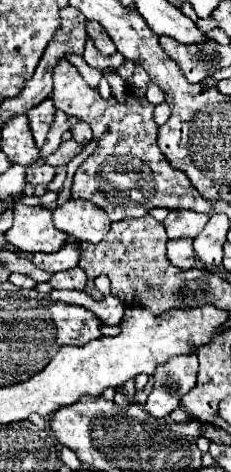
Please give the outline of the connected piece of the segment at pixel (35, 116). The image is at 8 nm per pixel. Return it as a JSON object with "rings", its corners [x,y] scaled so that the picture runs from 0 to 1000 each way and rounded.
{"rings":[[[199,210],[182,214],[165,227],[139,227],[113,244],[121,244],[121,261],[130,261],[130,278],[147,286],[147,299],[156,299],[156,311],[182,311],[190,299],[199,299],[199,286],[216,278],[216,265],[234,256],[234,218],[225,210]]]}

